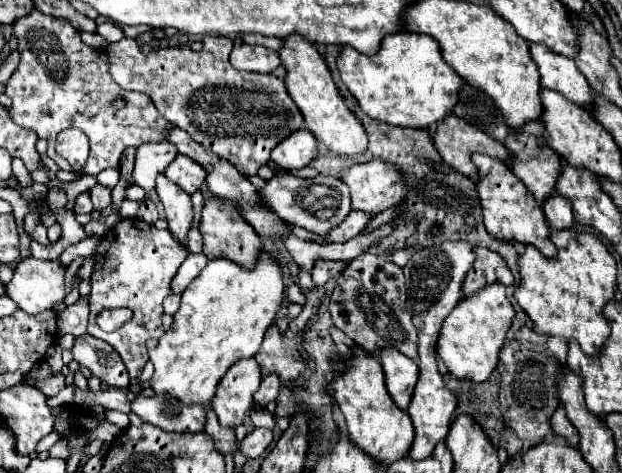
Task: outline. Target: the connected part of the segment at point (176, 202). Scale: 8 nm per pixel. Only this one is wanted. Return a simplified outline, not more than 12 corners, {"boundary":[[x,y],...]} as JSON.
{"boundary":[[165,174],[157,176],[157,196],[171,234],[187,242],[193,220],[191,198]]}

